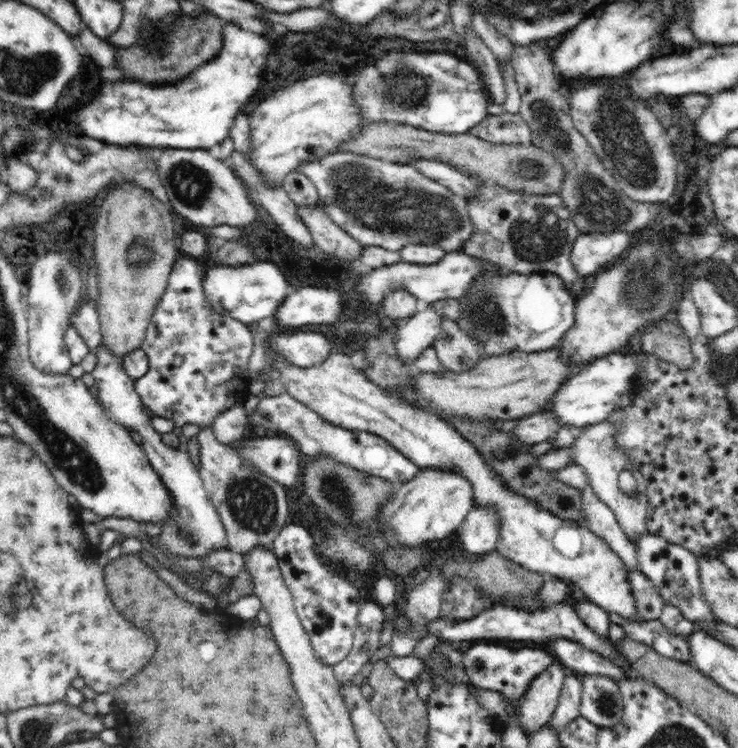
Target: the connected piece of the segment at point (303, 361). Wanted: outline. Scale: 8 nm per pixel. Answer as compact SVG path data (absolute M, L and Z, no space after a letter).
M316 332L275 334L268 340L271 354L282 354L288 362L300 368L322 364L332 352L328 338Z

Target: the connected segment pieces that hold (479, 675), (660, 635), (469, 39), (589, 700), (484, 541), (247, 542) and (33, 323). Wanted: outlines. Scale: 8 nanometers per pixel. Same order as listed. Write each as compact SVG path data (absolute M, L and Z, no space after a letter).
M489 640L469 642L462 647L462 667L469 676L470 683L479 690L500 692L511 704L518 708L518 700L539 674L542 674L555 660L555 655L545 648L534 645L523 649L510 649L505 645L490 643Z
M660 619L643 623L628 620L617 621L632 640L653 648L666 658L693 664L688 636L674 634Z
M474 28L466 29L464 50L468 50L468 56L472 58L474 66L478 68L479 75L483 80L485 90L489 95L489 102L503 106L506 100L506 91L504 91L504 79L500 73L500 66L492 51L486 46L486 43L474 33Z
M579 675L582 687L580 715L590 723L611 728L623 716L623 699L615 680L602 675Z
M474 503L458 531L465 554L482 555L494 551L499 537L499 520L495 508Z
M204 427L194 436L200 445L201 469L199 475L224 525L227 548L242 555L254 548L272 550L272 542L284 524L290 522L290 506L286 490L275 480L264 476L253 464L241 460L237 448L222 444L211 427Z
M47 252L38 256L32 268L25 273L24 302L26 303L30 361L36 370L46 374L66 374L73 365L64 333L71 326L72 310L81 298L82 277L78 266L70 262L66 252Z

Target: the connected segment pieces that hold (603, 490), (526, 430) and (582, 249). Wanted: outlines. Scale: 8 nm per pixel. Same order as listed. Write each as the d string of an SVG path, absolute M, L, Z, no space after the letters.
M602 421L593 425L588 425L581 432L580 436L575 439L575 442L569 448L571 450L571 459L569 464L581 466L584 469L587 484L592 487L592 491L603 504L606 504L616 517L618 524L622 527L626 537L634 543L641 534L646 534L647 526L645 518L647 515L648 499L646 494L640 489L629 496L618 488L618 474L622 470L630 470L634 472L634 465L629 461L629 458L617 449L615 442L615 426L606 421Z
M544 409L519 419L510 432L515 438L512 443L518 443L518 440L532 445L544 442L544 440L550 440L560 427L562 427L561 422L553 415L553 412Z
M624 231L607 234L580 234L574 242L570 260L581 278L608 269L631 246L632 238Z

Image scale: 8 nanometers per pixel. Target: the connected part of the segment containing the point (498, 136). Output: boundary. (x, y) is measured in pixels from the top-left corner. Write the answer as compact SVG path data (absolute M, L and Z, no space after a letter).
M520 114L488 115L469 133L494 144L531 144L530 127Z

